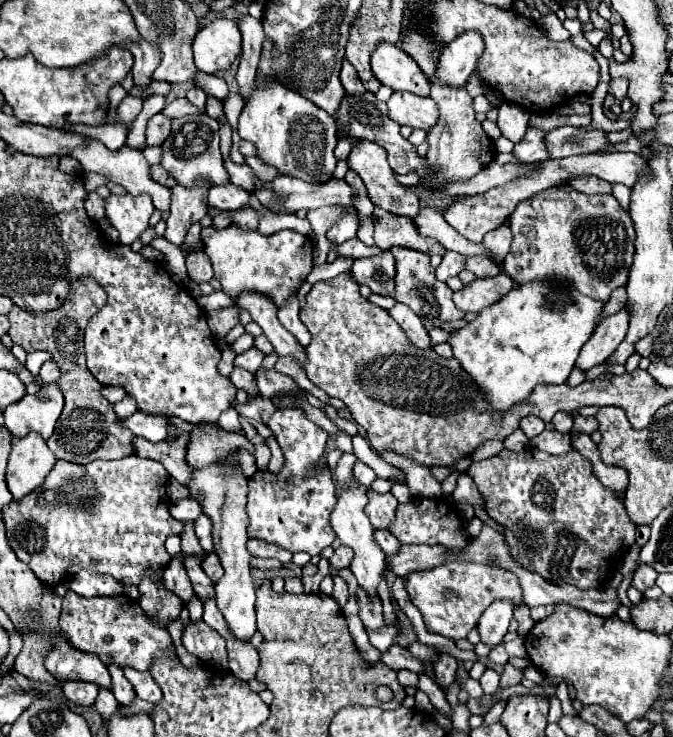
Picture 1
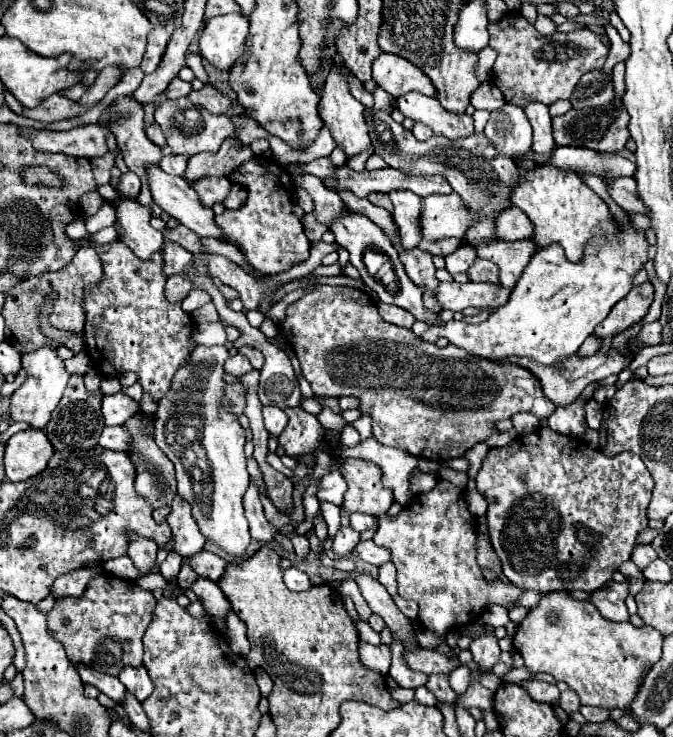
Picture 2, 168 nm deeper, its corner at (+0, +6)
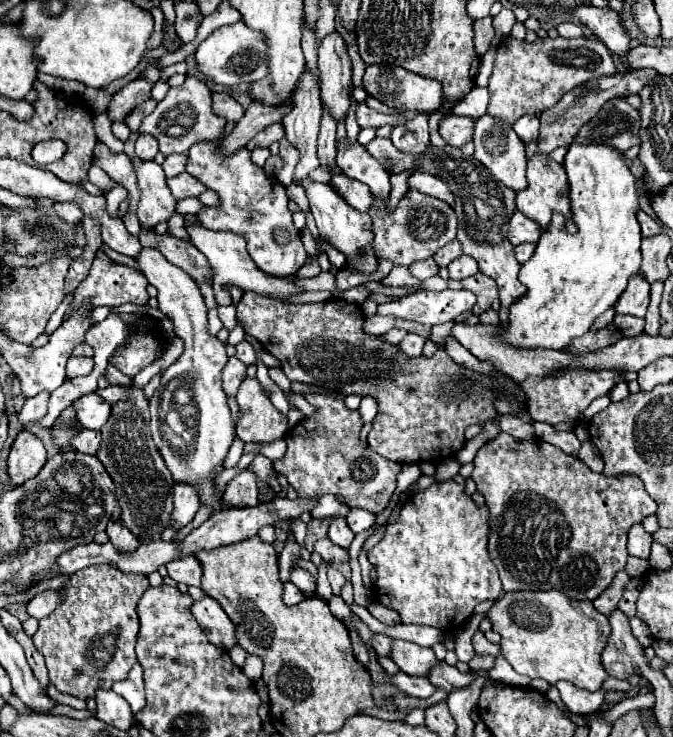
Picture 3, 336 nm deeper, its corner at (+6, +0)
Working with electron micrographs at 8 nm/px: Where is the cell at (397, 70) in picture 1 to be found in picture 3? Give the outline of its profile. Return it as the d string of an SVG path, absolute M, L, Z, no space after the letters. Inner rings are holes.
M386 63L366 67L364 89L368 95L376 97L378 101L382 101L394 109L416 109L416 111L428 113L428 111L438 109L442 103L442 85L438 81L420 77L412 71L406 71L406 69L394 67L394 65L386 65Z

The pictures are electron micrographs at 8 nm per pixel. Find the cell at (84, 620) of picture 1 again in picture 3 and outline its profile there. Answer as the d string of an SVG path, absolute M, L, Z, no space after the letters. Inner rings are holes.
M110 565L102 567L86 567L86 571L78 571L72 575L72 581L64 585L64 601L58 605L54 613L40 621L40 629L34 633L36 649L46 657L46 667L50 671L50 683L60 691L80 699L94 697L96 689L110 689L114 681L126 679L128 671L136 663L136 635L138 635L138 599L144 595L148 585L146 575L122 573Z

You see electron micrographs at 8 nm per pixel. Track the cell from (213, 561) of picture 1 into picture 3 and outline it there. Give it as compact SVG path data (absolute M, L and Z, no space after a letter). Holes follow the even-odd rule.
M194 555L170 561L168 565L168 575L184 585L196 585L200 587L202 581L202 563L198 563L198 559Z

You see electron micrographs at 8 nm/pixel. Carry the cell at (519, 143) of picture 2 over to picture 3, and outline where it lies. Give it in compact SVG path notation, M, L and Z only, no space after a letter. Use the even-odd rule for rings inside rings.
M482 115L480 119L476 119L474 125L474 157L490 169L490 173L494 175L494 179L502 181L504 185L512 187L514 191L520 191L526 187L526 147L524 141L516 135L516 131L510 127L506 127L506 123L502 123L502 119L494 119L492 115Z

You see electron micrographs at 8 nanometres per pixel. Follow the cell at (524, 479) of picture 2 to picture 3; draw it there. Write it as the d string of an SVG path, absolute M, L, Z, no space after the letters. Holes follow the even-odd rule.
M500 433L494 441L478 449L472 481L476 483L476 491L486 499L490 511L488 551L492 563L498 567L506 593L558 589L570 599L594 601L626 565L628 529L656 511L654 499L646 493L636 475L618 475L610 479L602 473L594 473L578 457L538 437L534 441L516 441Z

